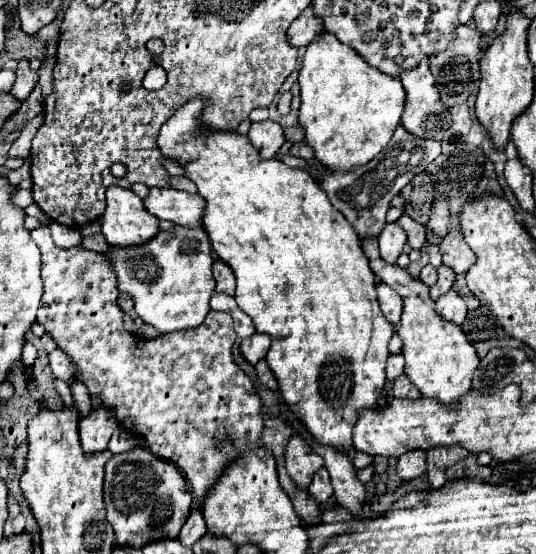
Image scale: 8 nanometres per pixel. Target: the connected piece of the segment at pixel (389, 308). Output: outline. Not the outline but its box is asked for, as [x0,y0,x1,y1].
[376,283,402,325]

